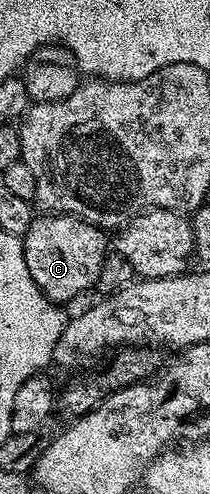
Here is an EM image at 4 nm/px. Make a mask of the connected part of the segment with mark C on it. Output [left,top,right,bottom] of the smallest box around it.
[22,212,110,304]

